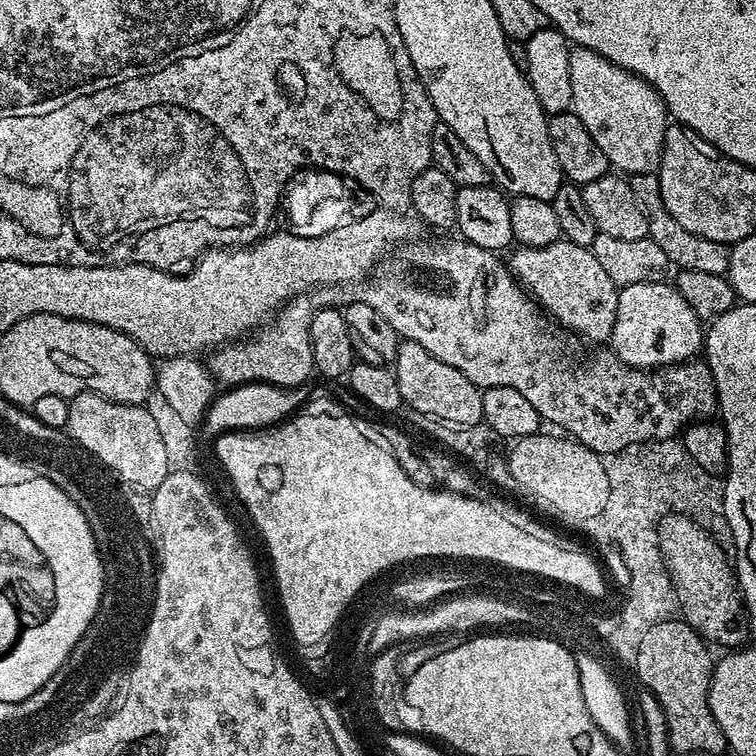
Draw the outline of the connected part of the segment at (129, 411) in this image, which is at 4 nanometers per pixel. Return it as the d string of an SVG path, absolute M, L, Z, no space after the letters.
M79 392L68 400L66 432L73 442L94 454L116 476L116 479L151 494L169 474L166 442L147 407L139 404L119 404L96 392Z

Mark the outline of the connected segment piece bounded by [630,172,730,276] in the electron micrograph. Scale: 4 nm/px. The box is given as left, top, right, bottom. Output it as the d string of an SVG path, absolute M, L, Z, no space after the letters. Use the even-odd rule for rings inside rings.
M634 172L631 173L630 179L634 194L638 194L638 202L646 206L649 237L658 242L658 246L662 246L669 265L680 270L702 270L702 274L723 276L727 273L730 266L729 245L710 242L710 238L698 238L698 234L690 234L690 230L686 230L677 222L674 214L670 214L670 210L666 210L662 202L660 178L656 172Z

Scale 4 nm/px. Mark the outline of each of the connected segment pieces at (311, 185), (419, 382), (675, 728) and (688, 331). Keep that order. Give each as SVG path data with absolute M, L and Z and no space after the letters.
M300 169L288 182L286 210L289 229L298 236L320 237L337 228L340 221L364 218L377 211L378 201L360 184L324 169Z
M401 339L396 348L394 371L398 390L404 404L413 408L413 413L421 416L432 416L436 420L447 420L450 424L479 424L483 421L482 392L466 374L446 366L434 354L430 354L418 342Z
M663 624L653 629L641 644L640 664L642 676L639 683L651 690L661 703L665 711L666 726L668 727L668 746L673 753L676 752L720 752L725 751L722 726L714 718L708 701L708 691L712 681L714 656L708 653L709 645L703 636L699 636L694 629L681 624Z
M634 282L634 286L620 289L610 348L631 368L655 370L685 363L703 349L705 335L705 325L690 310L690 302L671 283Z

